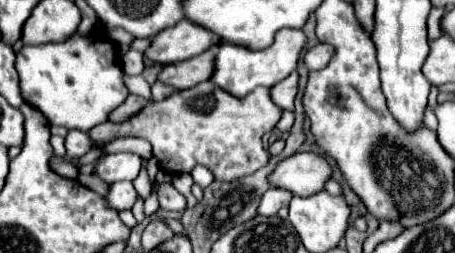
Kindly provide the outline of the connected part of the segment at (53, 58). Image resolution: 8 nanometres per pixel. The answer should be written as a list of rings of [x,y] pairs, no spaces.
[[[75,33],[68,39],[60,43],[49,43],[49,45],[29,45],[29,47],[23,47],[19,53],[17,53],[17,73],[19,73],[19,79],[21,79],[21,95],[25,99],[25,103],[37,107],[51,125],[61,125],[61,127],[67,127],[67,129],[79,129],[79,131],[89,131],[91,127],[103,123],[109,119],[109,113],[119,107],[125,97],[127,97],[127,87],[123,85],[123,79],[121,79],[121,63],[117,59],[105,59],[105,47],[101,49],[101,43],[99,47],[93,43],[91,47],[91,41],[95,41],[90,35],[86,38],[82,38],[81,35]]]

